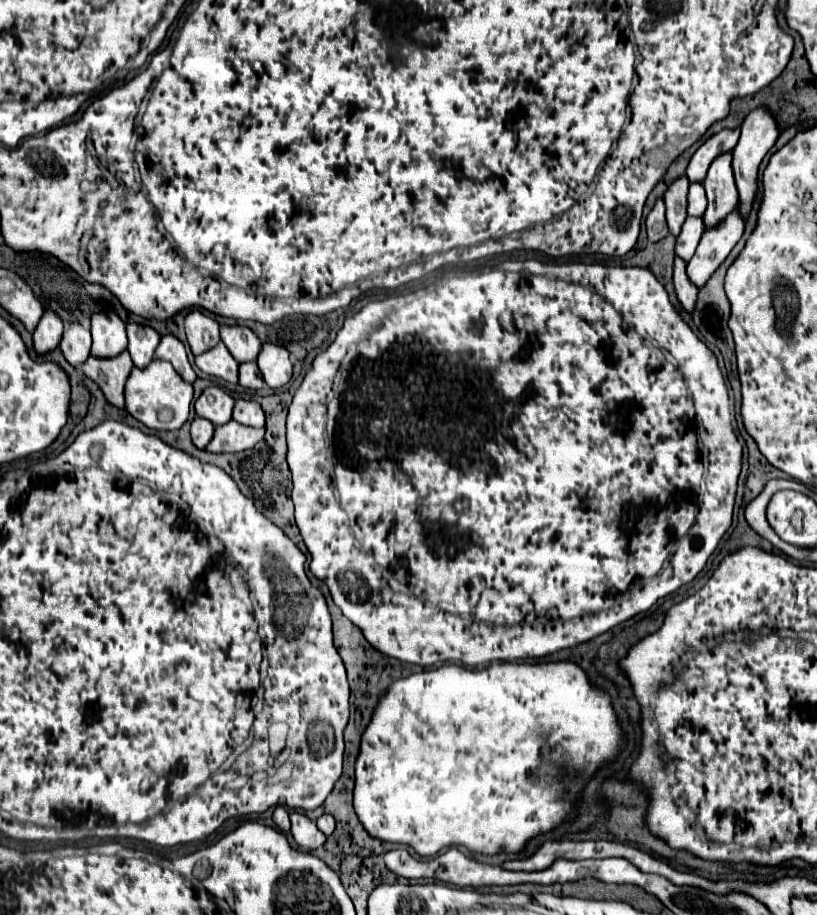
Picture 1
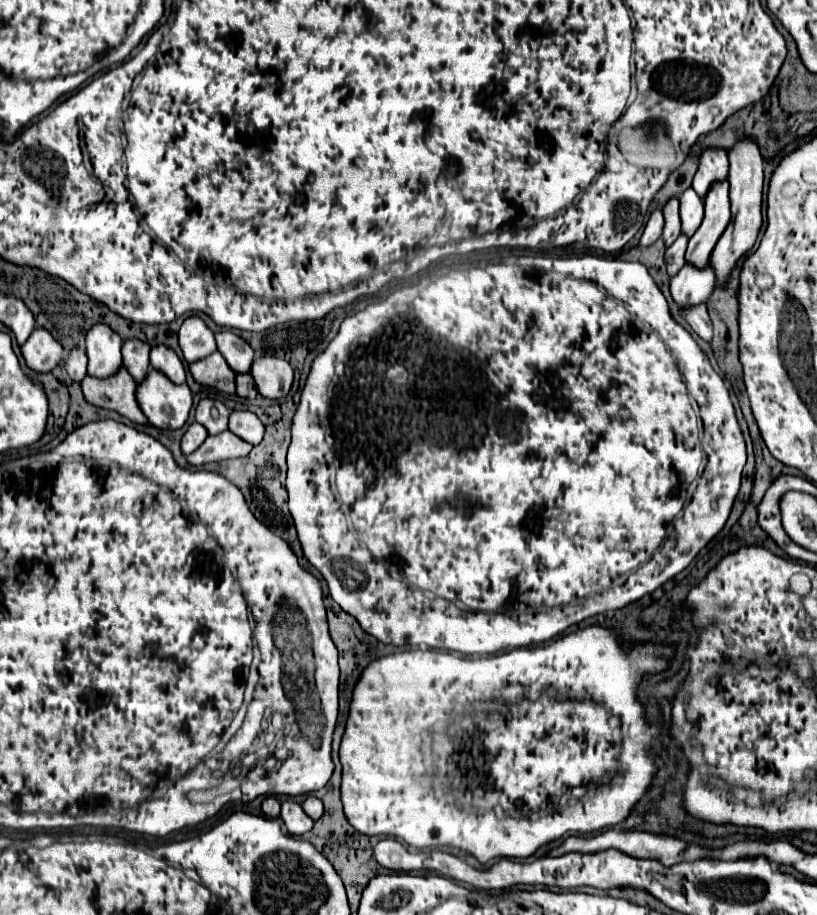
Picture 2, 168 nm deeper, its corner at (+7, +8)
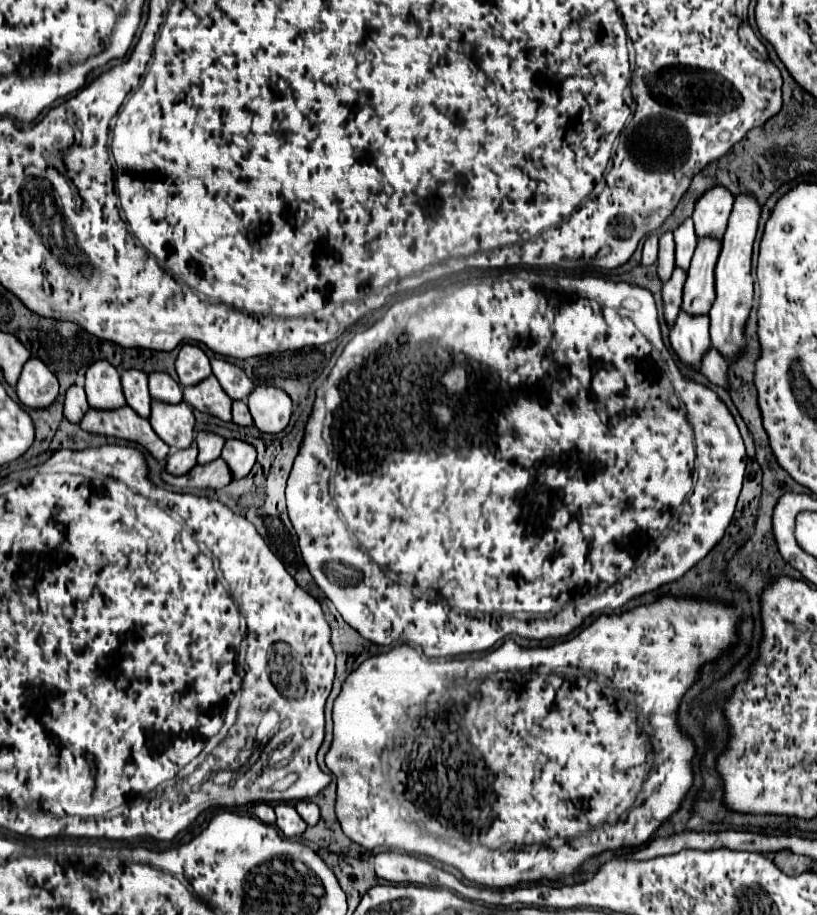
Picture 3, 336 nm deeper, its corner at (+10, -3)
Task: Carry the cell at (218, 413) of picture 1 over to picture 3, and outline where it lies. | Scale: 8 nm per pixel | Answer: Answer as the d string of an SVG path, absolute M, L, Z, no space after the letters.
M199 431L195 441L197 441L197 447L199 447L199 457L197 457L199 463L209 463L209 461L221 457L225 437L211 433L211 431Z

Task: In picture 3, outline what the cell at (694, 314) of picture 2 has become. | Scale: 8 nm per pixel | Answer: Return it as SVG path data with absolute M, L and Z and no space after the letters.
M709 345L709 351L705 351L705 357L701 359L701 373L711 383L725 387L725 359L713 345Z

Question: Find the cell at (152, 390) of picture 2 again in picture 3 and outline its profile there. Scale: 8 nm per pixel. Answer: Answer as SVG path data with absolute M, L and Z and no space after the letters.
M151 401L151 415L149 423L153 431L169 445L177 449L185 449L193 441L193 427L195 417L193 409L181 401L177 405L165 401Z

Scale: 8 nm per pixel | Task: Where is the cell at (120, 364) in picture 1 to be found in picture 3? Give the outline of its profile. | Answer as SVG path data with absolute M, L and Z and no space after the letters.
M123 405L119 409L109 409L109 411L89 407L89 411L81 419L81 427L89 433L103 433L103 435L113 435L113 437L139 443L155 459L165 459L169 455L169 447L157 437L149 421L137 415L129 405Z

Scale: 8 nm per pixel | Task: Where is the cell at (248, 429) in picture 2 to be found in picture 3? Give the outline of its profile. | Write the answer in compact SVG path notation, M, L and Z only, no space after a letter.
M229 439L223 447L221 457L229 463L233 477L239 479L239 477L245 477L251 471L255 457L257 457L257 449L243 439Z

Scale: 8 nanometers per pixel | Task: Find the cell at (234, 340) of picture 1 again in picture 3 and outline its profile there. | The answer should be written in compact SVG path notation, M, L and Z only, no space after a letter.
M215 357L211 359L211 367L213 367L213 375L219 379L221 387L231 399L245 399L253 389L253 381L237 365Z

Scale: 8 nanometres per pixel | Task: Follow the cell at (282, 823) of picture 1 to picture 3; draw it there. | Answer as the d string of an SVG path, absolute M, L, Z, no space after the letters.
M255 803L251 805L251 813L257 815L263 823L267 825L273 825L275 823L275 813L273 813L273 807L267 805L267 803Z

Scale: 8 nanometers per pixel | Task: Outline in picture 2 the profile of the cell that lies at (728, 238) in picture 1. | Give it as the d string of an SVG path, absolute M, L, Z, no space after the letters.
M686 264L678 276L670 280L670 292L680 310L706 304L708 296L712 296L714 288L714 270L708 266L704 270Z

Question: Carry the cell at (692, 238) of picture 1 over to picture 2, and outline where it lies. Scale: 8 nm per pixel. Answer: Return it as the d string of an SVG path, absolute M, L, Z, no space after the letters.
M680 234L680 238L666 248L666 266L668 266L668 276L676 276L676 272L680 272L680 268L684 266L684 248L688 244L688 238L684 234Z

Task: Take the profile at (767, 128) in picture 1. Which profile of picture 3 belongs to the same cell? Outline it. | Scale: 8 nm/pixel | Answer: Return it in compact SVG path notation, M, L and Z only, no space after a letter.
M751 193L735 197L729 225L723 235L723 249L715 267L715 291L717 299L709 311L711 317L711 343L721 351L723 357L733 357L743 347L743 325L749 317L753 303L753 279L751 279L751 253L759 223L759 201Z

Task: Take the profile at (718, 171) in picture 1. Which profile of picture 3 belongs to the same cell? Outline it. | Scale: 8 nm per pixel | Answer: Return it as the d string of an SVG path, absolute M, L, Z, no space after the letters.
M701 237L691 259L691 267L687 273L685 289L683 289L683 305L681 309L697 315L707 313L715 301L715 281L713 269L721 251L721 239Z

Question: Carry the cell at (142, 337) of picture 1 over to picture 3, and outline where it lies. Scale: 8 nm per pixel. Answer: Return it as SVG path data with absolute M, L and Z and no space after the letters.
M127 369L121 375L121 385L123 385L127 405L133 407L139 415L149 417L151 395L149 395L149 389L147 389L147 373L137 371L137 369Z

